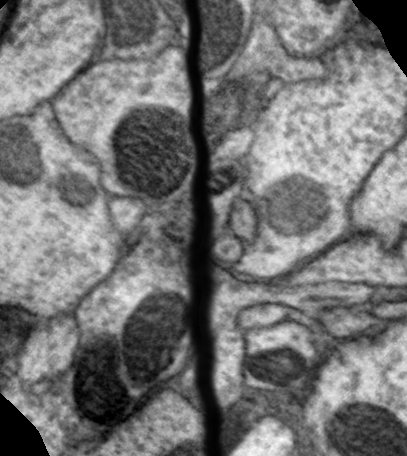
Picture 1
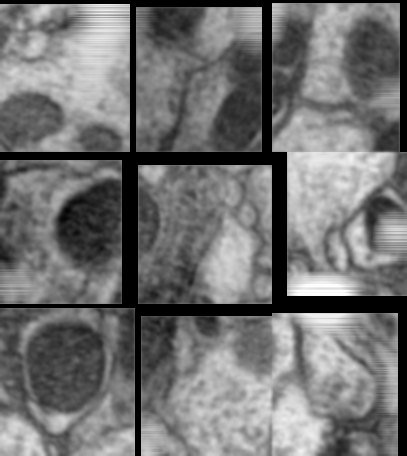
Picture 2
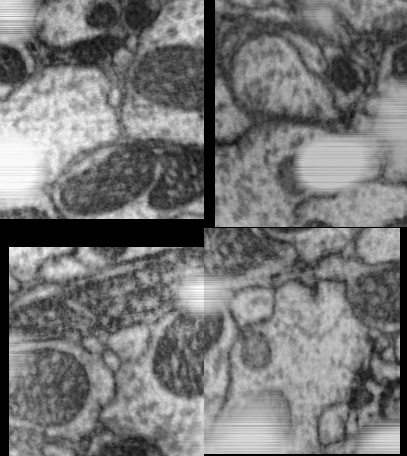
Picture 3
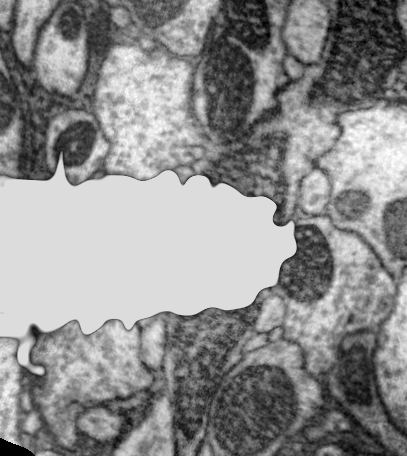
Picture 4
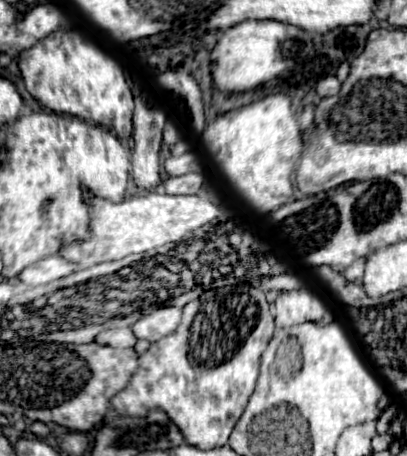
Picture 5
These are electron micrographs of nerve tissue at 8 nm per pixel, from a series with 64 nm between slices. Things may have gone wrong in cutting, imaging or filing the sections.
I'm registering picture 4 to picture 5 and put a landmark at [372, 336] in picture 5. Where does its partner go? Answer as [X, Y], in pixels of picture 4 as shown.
[356, 71]

